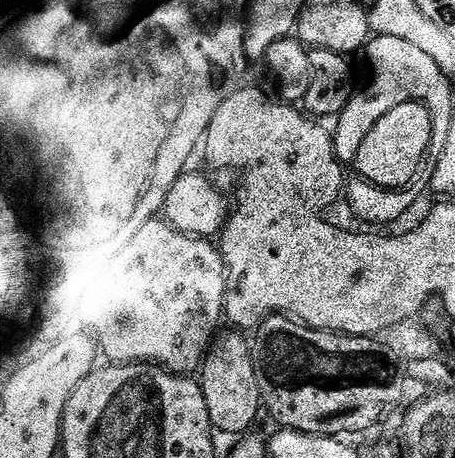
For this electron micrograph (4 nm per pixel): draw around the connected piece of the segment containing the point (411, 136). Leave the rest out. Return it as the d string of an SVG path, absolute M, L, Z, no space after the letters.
M420 100L398 105L395 109L389 110L388 114L372 128L368 138L365 138L356 157L356 165L358 164L359 174L364 179L371 180L378 190L410 190L410 187L425 174L426 167L428 172L432 157L435 155L434 143L438 140L438 128L434 125L434 116L430 113L429 107L431 108L429 103Z

